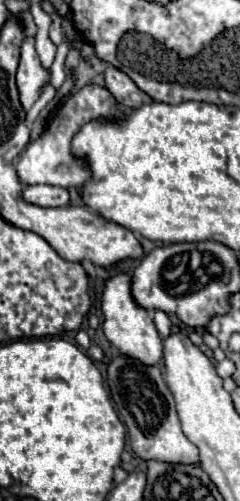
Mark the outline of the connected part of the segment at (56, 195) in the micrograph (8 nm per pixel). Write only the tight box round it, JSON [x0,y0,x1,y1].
[24,184,68,208]

